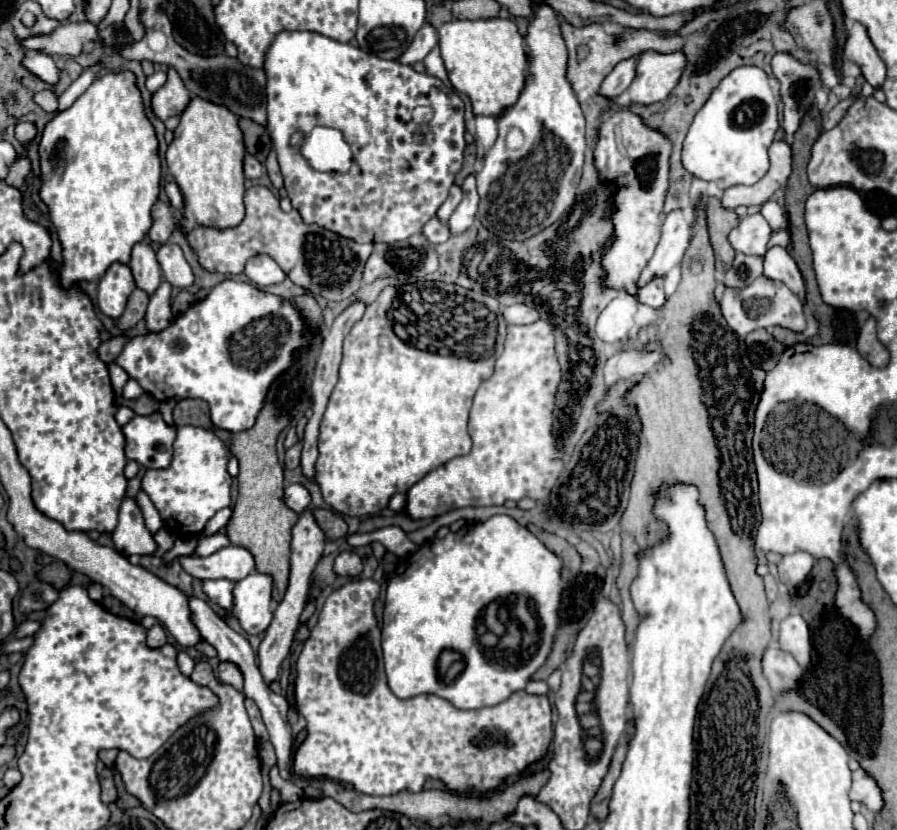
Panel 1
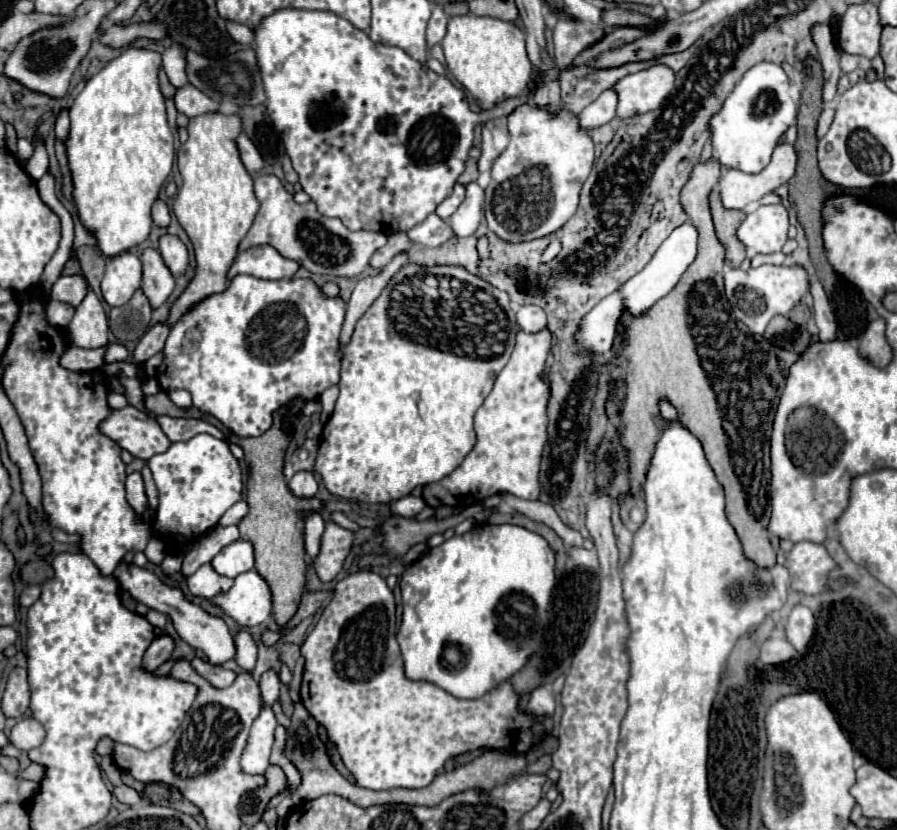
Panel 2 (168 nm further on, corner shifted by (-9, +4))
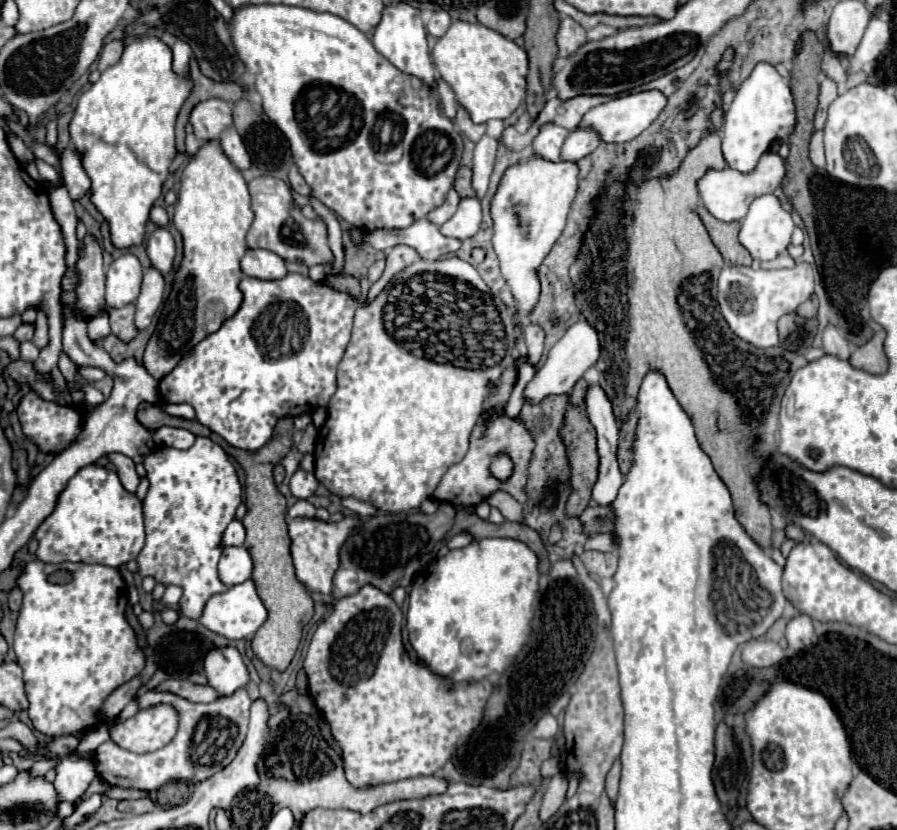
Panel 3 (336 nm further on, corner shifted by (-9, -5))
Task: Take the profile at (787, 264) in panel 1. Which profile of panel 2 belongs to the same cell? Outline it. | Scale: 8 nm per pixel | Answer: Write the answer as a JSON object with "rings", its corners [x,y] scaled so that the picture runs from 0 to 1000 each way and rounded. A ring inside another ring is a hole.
{"rings":[[[903,335],[903,354],[907,361],[907,383],[910,383],[910,393],[914,395],[914,410],[916,412],[930,410],[932,407],[930,376],[925,371],[925,364],[923,364],[912,335]]]}

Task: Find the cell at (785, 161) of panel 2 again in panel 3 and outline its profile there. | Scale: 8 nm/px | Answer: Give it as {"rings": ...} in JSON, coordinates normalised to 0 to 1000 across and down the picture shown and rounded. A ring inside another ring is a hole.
{"rings":[[[854,184],[849,187],[849,192],[845,194],[845,201],[841,201],[838,208],[825,208],[818,206],[814,201],[809,204],[789,204],[785,208],[785,213],[778,218],[778,235],[780,242],[785,245],[785,249],[803,266],[825,266],[832,254],[834,247],[838,245],[838,240],[854,235],[854,233],[863,233],[865,225],[870,225],[872,216],[874,216],[876,201],[874,201],[874,192],[865,184]]]}

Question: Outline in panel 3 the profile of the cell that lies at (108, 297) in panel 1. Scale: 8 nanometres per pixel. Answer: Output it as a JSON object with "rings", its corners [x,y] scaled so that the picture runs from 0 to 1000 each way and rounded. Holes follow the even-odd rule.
{"rings":[[[134,307],[118,327],[118,367],[138,370],[143,365],[149,365],[156,353],[156,341],[158,319],[152,307]]]}

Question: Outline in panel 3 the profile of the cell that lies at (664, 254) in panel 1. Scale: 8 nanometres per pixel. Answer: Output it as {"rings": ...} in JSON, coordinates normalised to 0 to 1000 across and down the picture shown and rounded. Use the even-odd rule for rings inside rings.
{"rings":[[[647,384],[644,389],[640,389],[631,401],[629,406],[613,420],[611,430],[609,430],[609,437],[598,445],[595,454],[589,459],[582,478],[591,486],[591,488],[600,488],[604,486],[606,478],[611,476],[633,476],[640,466],[640,461],[644,457],[649,457],[649,452],[662,442],[662,437],[667,435],[669,430],[669,413],[667,413],[667,404],[662,399],[662,394],[653,387],[653,384]]]}

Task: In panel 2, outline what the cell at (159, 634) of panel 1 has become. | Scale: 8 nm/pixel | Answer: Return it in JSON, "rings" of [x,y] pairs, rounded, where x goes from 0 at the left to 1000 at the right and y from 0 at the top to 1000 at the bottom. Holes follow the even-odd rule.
{"rings":[[[187,764],[174,766],[167,776],[167,781],[161,788],[161,805],[163,807],[174,807],[178,800],[183,800],[185,795],[190,795],[194,786],[194,771]]]}

